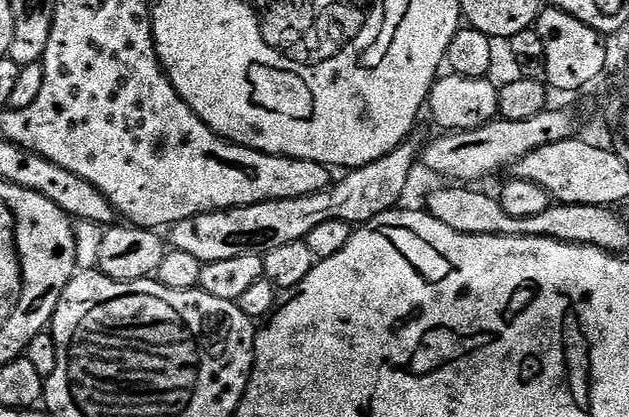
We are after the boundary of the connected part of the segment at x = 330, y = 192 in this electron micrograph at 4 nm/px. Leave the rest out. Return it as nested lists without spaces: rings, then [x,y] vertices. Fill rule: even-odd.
[[[410,137],[401,143],[391,153],[379,157],[362,167],[355,167],[344,172],[341,180],[334,182],[332,186],[319,193],[311,193],[307,197],[295,197],[294,199],[280,199],[279,201],[267,201],[256,203],[246,207],[228,207],[226,211],[209,211],[206,215],[187,217],[183,221],[174,223],[167,231],[167,243],[174,251],[191,253],[201,264],[211,261],[227,261],[230,257],[243,257],[244,255],[265,256],[271,253],[271,249],[280,249],[291,241],[305,239],[316,229],[327,221],[347,221],[354,225],[360,225],[379,217],[383,213],[394,210],[397,203],[405,195],[409,187],[409,178],[413,175],[413,166],[419,163],[419,156],[423,151],[423,143],[416,137]]]

